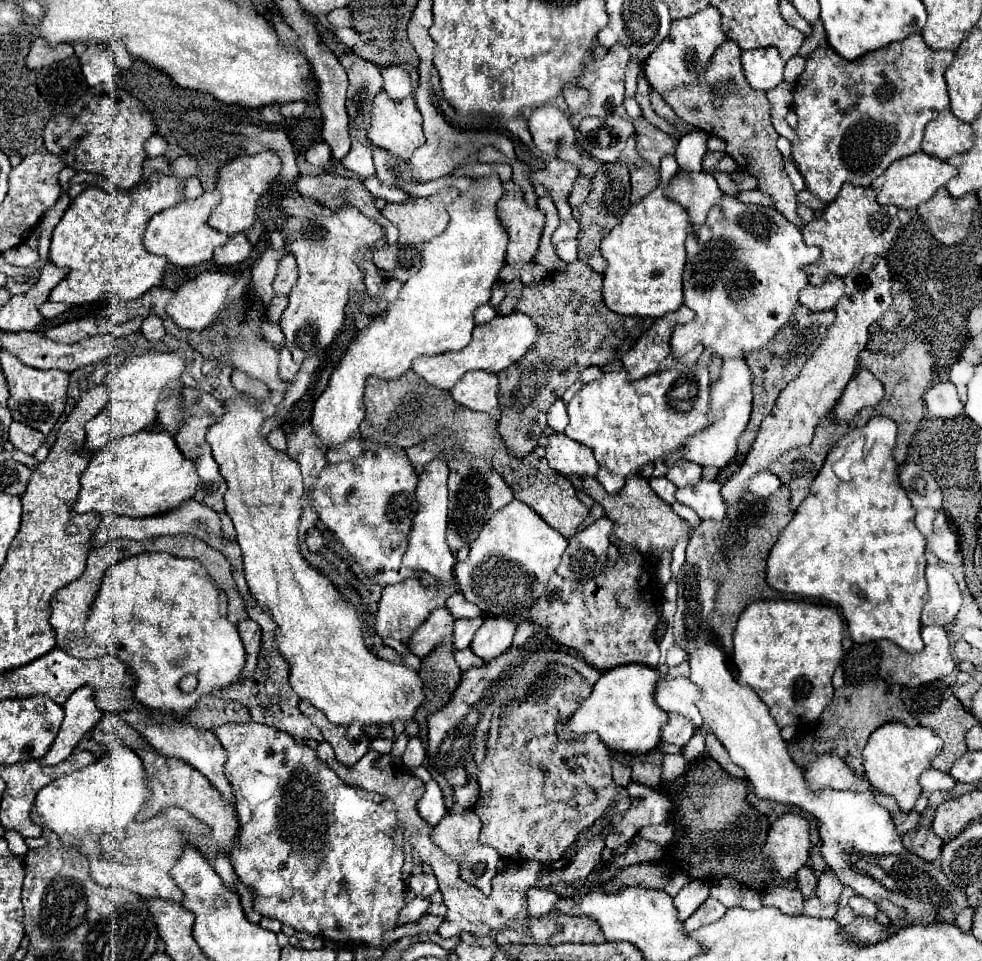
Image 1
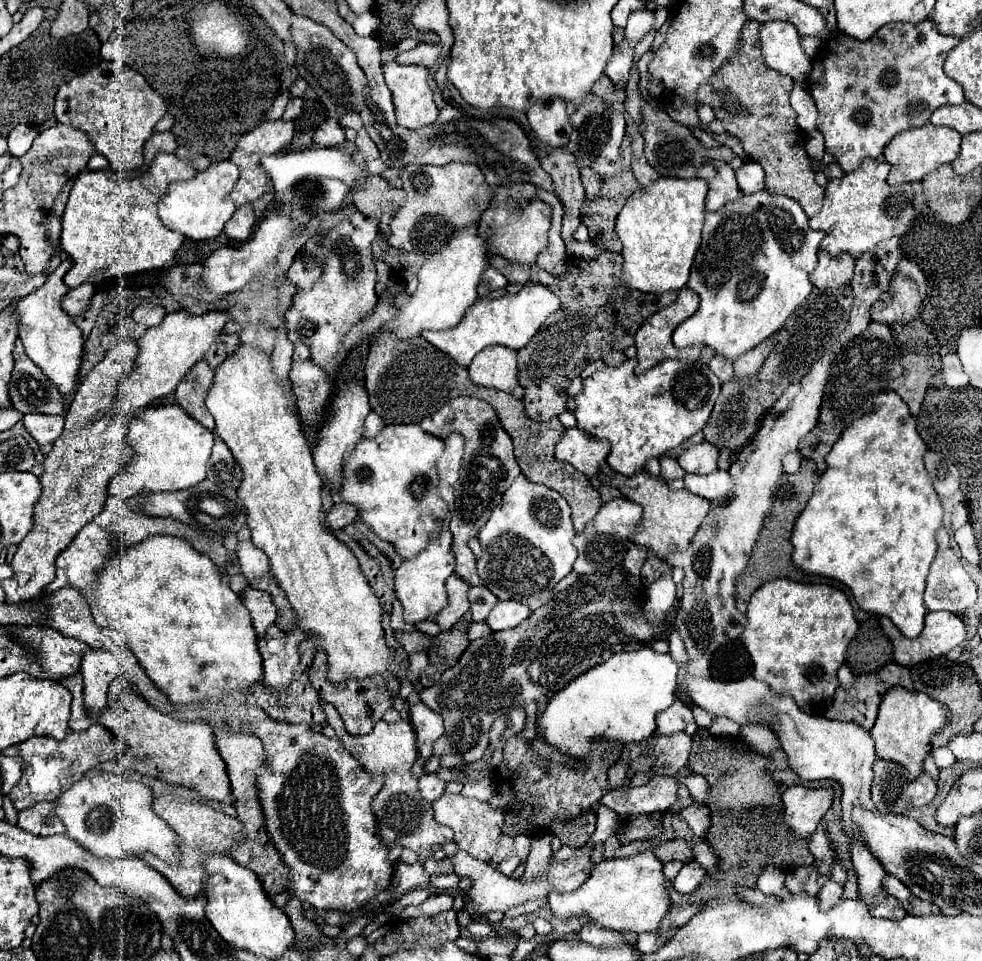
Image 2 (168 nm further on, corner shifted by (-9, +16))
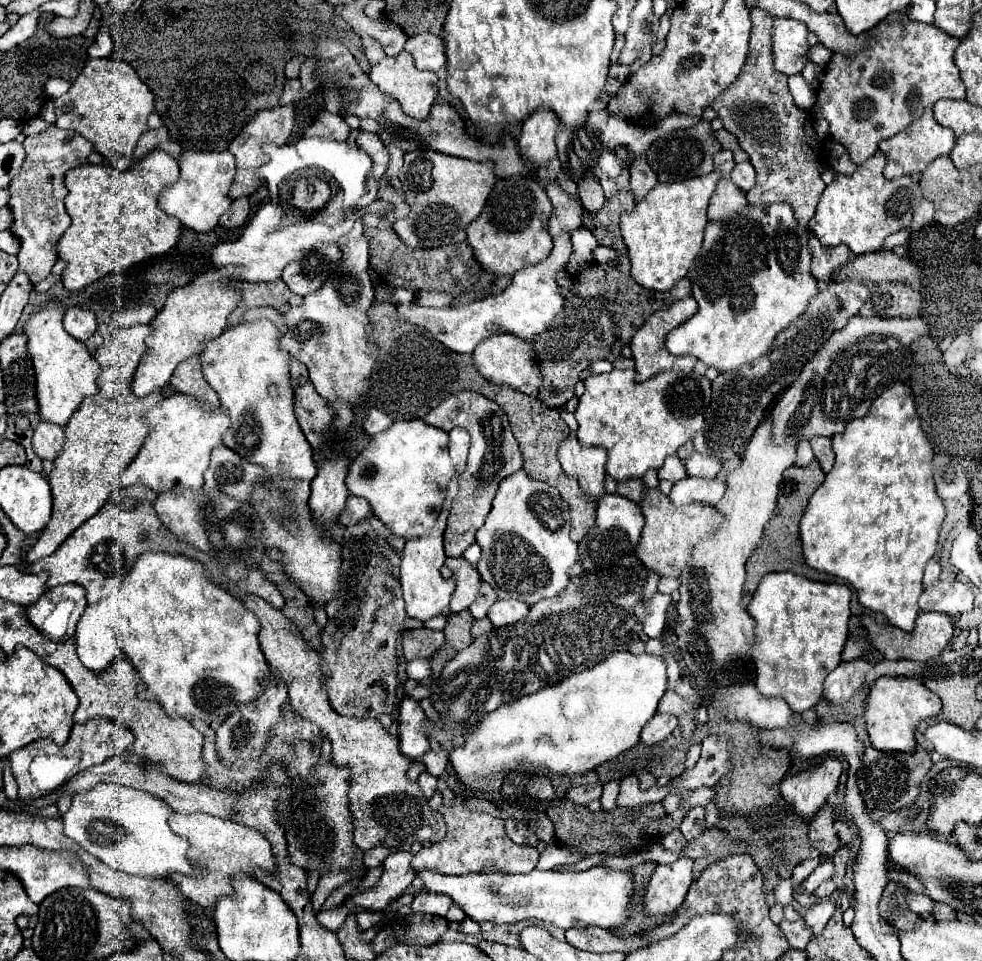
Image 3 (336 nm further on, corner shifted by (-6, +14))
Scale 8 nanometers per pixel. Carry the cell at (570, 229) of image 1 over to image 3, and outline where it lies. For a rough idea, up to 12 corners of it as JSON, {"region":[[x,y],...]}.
{"region":[[554,238],[544,262],[496,296],[398,316],[458,354],[488,336],[532,340],[562,310],[554,280],[572,254]]}

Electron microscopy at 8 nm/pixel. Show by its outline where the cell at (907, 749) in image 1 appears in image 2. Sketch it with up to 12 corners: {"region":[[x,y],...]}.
{"region":[[889,688],[871,728],[877,756],[921,774],[941,702]]}

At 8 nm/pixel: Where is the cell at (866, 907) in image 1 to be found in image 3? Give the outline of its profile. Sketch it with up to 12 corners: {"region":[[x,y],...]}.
{"region":[[906,890],[908,908],[916,914],[926,914],[932,900],[924,894],[912,894]]}

